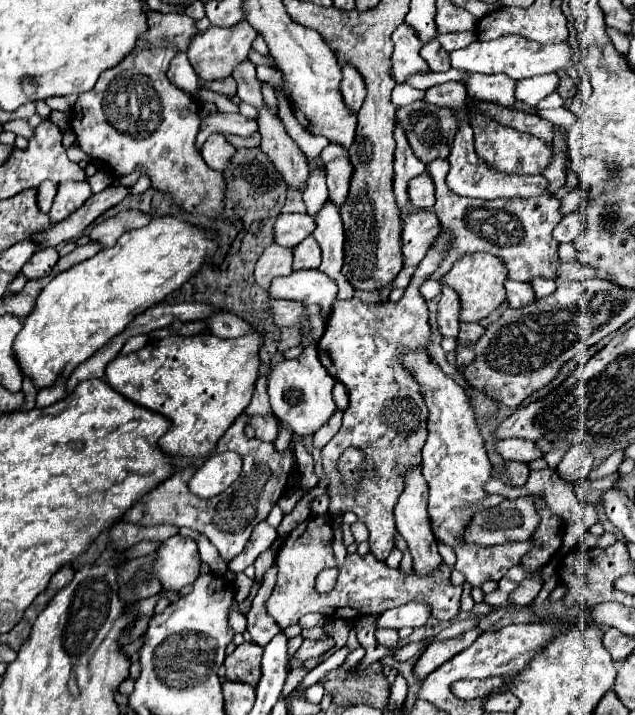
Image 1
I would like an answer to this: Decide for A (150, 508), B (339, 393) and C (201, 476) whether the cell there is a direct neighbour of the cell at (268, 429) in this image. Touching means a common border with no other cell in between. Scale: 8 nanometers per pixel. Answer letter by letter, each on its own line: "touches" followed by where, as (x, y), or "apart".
A: touches (263, 440)
B: apart
C: apart

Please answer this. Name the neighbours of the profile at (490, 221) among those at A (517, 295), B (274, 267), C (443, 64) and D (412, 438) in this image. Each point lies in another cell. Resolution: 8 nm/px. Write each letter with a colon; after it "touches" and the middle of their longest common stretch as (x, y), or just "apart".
A: touches (518, 280)
B: apart
C: apart
D: touches (443, 254)

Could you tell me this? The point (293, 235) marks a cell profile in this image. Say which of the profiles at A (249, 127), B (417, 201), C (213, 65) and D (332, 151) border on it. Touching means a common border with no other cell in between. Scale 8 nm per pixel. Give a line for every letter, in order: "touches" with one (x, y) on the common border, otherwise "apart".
A: apart
B: apart
C: apart
D: apart

